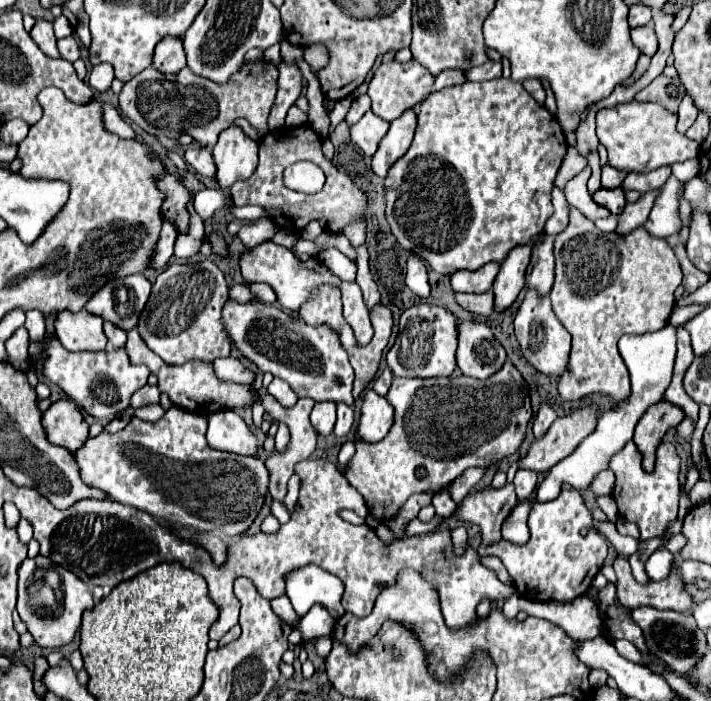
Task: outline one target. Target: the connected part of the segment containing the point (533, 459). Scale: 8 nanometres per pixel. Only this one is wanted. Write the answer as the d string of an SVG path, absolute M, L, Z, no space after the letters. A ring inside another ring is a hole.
M597 404L577 408L569 416L557 418L549 432L531 444L529 454L519 460L519 468L549 472L553 464L567 458L581 444L581 440L595 430L597 418L599 418Z

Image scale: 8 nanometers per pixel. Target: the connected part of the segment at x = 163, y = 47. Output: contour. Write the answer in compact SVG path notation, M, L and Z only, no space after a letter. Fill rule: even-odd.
M167 36L161 40L153 54L153 66L163 74L177 74L181 68L185 68L185 52L181 38Z

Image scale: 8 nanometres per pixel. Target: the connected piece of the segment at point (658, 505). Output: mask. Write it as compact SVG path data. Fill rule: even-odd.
M629 442L625 450L621 450L613 460L609 462L609 468L617 474L613 498L619 506L619 516L629 522L637 522L641 530L641 538L661 538L665 534L665 528L669 520L677 518L679 508L679 466L681 460L675 452L675 446L669 442L663 442L657 448L657 462L655 472L647 474L641 468L641 454L637 452L637 446Z

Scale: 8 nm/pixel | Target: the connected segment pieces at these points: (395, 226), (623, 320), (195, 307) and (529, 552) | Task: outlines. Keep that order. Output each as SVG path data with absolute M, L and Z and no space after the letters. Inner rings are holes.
M497 78L491 82L477 82L477 84L465 82L461 86L449 86L439 92L433 92L419 106L417 132L415 132L411 148L407 150L407 154L401 160L397 160L397 164L393 164L393 168L389 170L389 174L385 178L387 222L391 226L391 232L405 250L411 250L413 254L423 258L435 272L439 272L443 276L445 274L451 276L457 270L477 270L487 262L503 262L505 256L509 254L509 250L513 250L519 244L529 244L535 236L539 236L543 232L547 218L553 214L551 190L555 184L557 170L565 158L565 152L567 152L567 142L565 142L565 134L563 134L557 118L553 118L553 114L545 106L537 104L535 98L521 86L521 82Z
M571 208L569 226L555 236L555 262L555 284L549 298L557 318L573 336L567 370L561 374L557 384L559 396L563 400L579 400L601 392L615 398L615 402L625 402L631 392L631 384L627 366L617 350L617 342L623 334L647 334L669 324L669 316L675 306L674 292L683 279L677 256L665 240L653 238L645 228L635 228L625 236L617 232L607 234L579 210Z
M203 260L195 264L171 264L157 276L151 296L141 312L137 332L141 334L145 344L169 364L185 364L193 358L203 362L213 362L215 358L227 358L231 356L231 348L233 348L225 324L221 322L221 310L227 300L229 300L229 284L223 272L211 260Z
M563 490L551 502L531 502L533 510L527 522L531 532L529 542L519 546L501 538L491 546L483 546L481 556L497 556L523 596L541 602L571 602L591 588L607 556L607 540L593 528L591 512L577 490Z

